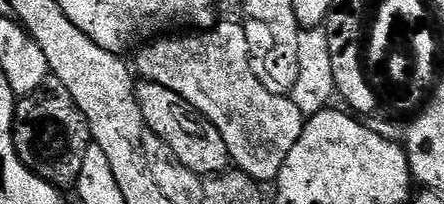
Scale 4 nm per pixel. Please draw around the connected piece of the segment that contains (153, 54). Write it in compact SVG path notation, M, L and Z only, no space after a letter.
M221 21L208 30L188 35L167 35L144 44L135 55L133 69L142 80L152 81L175 91L203 117L209 119L209 123L213 123L217 131L221 131L221 139L225 139L225 147L238 172L247 173L260 183L274 182L278 178L289 151L293 151L293 143L301 139L305 114L291 101L290 96L269 91L253 74L249 41L240 22Z

